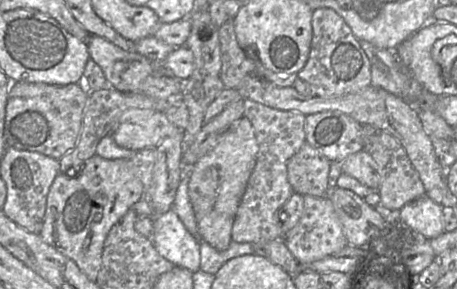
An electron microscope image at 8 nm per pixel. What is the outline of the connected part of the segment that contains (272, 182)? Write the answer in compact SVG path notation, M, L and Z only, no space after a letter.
M244 99L243 115L251 121L254 128L258 143L258 153L255 166L248 180L246 190L242 196L233 222L231 240L237 243L259 243L274 239L283 239L285 234L278 220L278 211L294 192L288 180L287 162L298 152L304 142L306 142L306 115L293 110L273 108L251 99Z

